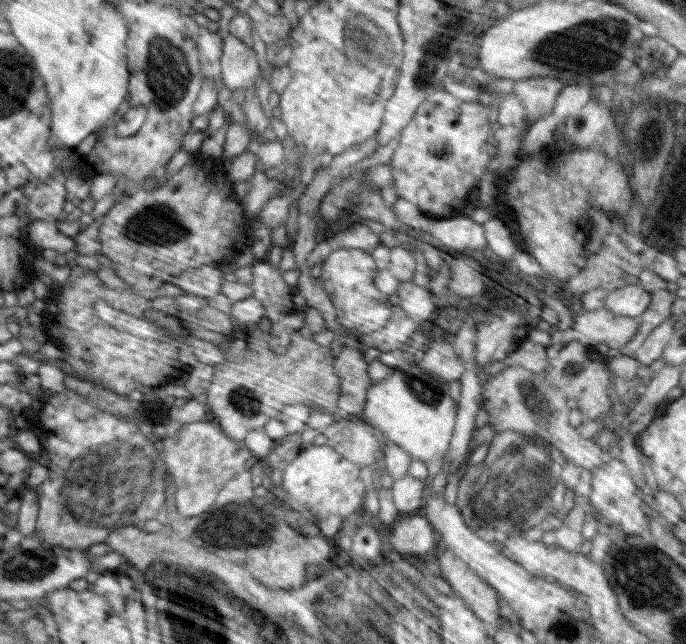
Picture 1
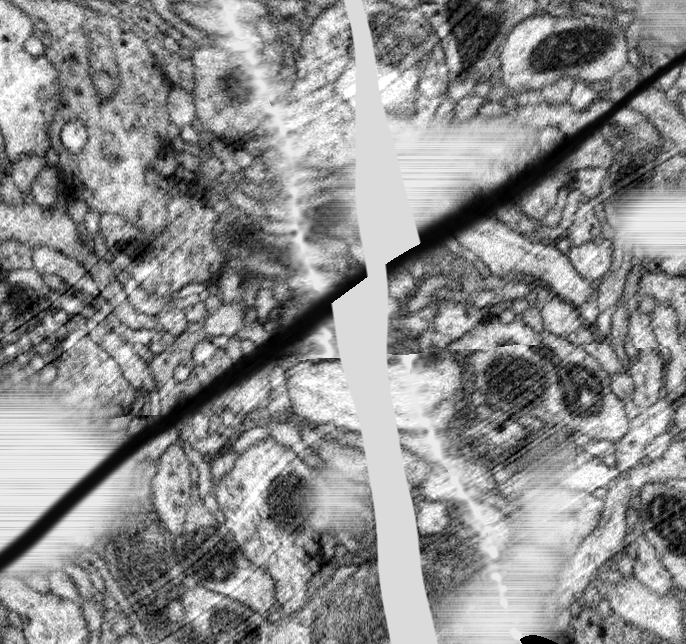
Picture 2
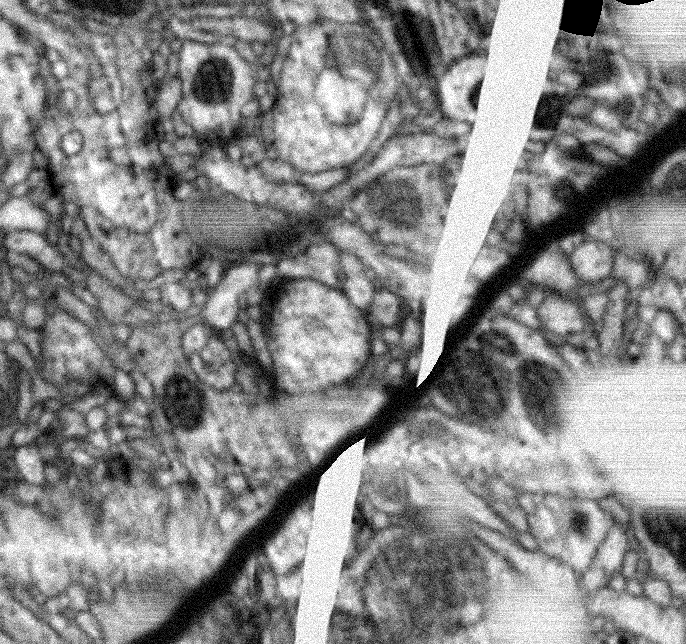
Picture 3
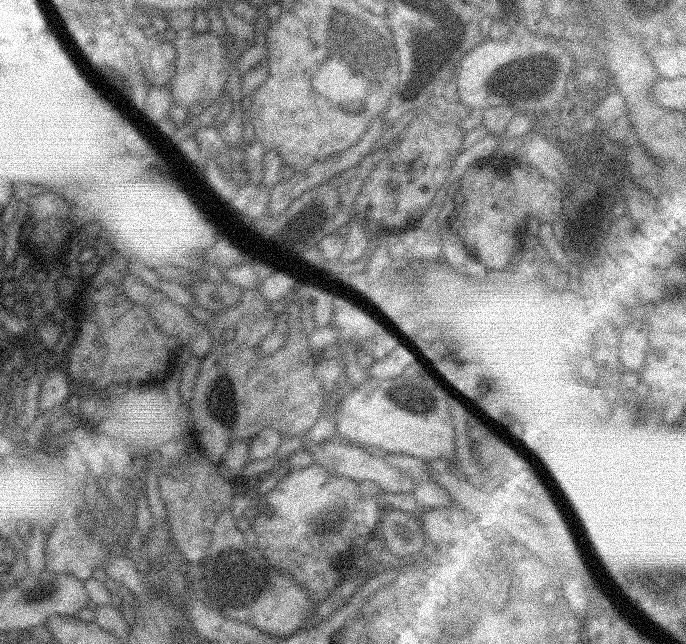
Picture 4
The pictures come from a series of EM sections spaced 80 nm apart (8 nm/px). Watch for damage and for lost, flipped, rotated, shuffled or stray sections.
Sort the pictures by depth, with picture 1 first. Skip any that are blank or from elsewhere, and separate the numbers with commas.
1, 4, 2, 3

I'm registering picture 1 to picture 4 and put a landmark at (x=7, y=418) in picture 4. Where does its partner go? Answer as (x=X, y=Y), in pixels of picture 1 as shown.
(x=11, y=410)

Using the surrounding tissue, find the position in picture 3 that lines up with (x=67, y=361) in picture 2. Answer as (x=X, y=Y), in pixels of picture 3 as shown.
(x=44, y=340)

